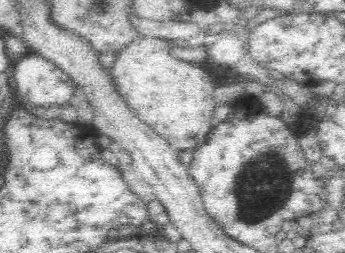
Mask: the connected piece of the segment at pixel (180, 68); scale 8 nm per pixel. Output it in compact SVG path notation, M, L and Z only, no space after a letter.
M149 36L142 37L134 43L130 43L128 47L122 49L118 53L113 54L110 57L111 63L111 74L113 82L117 87L118 93L126 100L126 103L130 106L130 109L135 111L138 119L141 119L146 125L149 125L160 137L163 137L171 146L179 149L179 151L192 152L195 147L201 146L207 141L207 137L211 132L211 129L215 126L213 122L212 114L216 107L216 100L214 97L215 87L219 84L219 80L216 79L203 65L202 60L197 56L195 51L184 51L169 41L162 40L159 38L150 38Z

